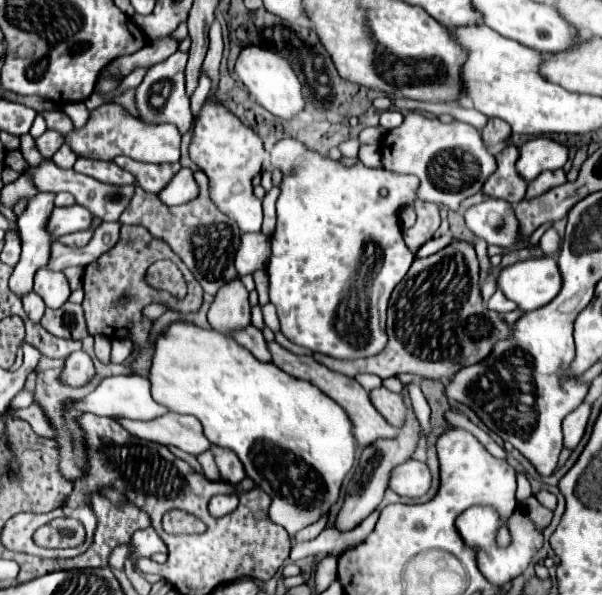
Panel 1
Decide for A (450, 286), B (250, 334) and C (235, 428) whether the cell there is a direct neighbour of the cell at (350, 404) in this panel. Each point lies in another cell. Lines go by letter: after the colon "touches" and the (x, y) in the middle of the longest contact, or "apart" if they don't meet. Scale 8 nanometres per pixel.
A: touches (332, 369)
B: touches (269, 351)
C: touches (325, 395)

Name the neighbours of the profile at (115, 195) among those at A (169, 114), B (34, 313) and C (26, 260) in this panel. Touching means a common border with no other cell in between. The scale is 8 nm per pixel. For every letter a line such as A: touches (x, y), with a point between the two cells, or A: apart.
A: apart
B: apart
C: touches (47, 191)

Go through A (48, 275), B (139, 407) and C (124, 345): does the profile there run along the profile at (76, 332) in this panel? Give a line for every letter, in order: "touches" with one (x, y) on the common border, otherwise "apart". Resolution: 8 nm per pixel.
A: touches (56, 307)
B: apart
C: apart

